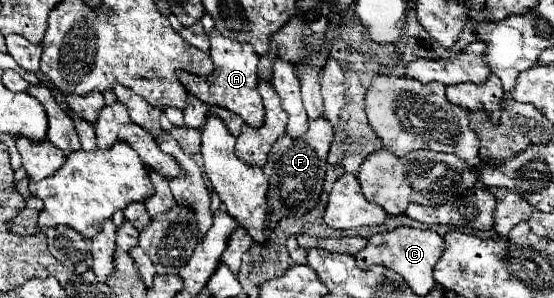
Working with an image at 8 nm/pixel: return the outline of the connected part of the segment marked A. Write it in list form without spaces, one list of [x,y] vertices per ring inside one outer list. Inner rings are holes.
[[[211,30],[209,32],[209,42],[211,42],[211,50],[209,56],[213,58],[215,64],[215,72],[211,76],[193,76],[189,72],[181,72],[179,70],[179,80],[181,84],[195,94],[201,102],[205,104],[217,104],[223,106],[235,114],[239,114],[243,118],[245,124],[257,128],[259,124],[263,124],[263,104],[261,104],[261,96],[257,92],[257,54],[255,50],[251,50],[251,46],[223,38],[223,34],[219,34],[219,30]]]

